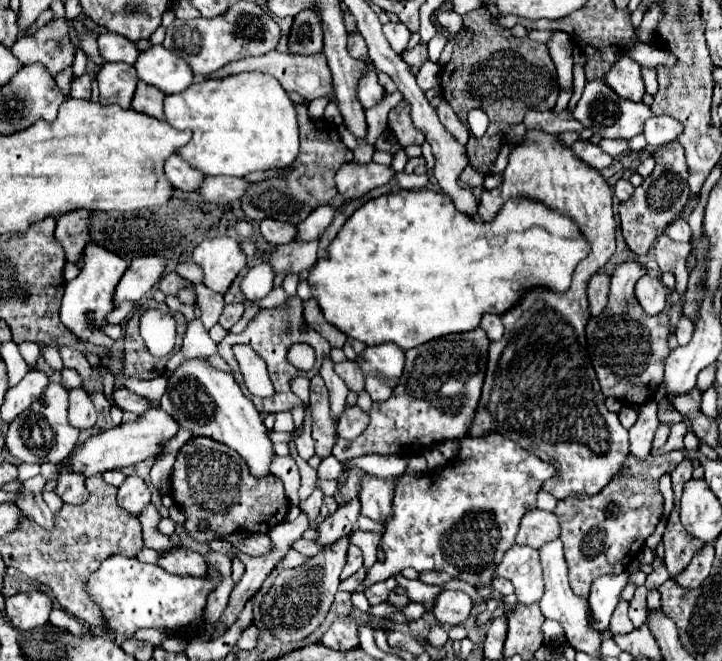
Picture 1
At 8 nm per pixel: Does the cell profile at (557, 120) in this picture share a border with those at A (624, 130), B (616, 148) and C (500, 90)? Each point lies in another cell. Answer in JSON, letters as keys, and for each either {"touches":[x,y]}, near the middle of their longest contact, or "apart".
{"A":{"touches":[577,119]},"B":"apart","C":{"touches":[535,110]}}

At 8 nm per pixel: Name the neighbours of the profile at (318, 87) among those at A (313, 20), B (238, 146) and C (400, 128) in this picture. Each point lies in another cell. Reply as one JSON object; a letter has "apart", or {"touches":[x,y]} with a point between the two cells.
{"A":{"touches":[304,54]},"B":{"touches":[251,71]},"C":"apart"}

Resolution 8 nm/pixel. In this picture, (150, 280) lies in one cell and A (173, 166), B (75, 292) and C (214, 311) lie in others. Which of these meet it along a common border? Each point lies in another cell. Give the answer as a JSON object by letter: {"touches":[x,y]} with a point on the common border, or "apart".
{"A":"apart","B":{"touches":[116,284]},"C":"apart"}

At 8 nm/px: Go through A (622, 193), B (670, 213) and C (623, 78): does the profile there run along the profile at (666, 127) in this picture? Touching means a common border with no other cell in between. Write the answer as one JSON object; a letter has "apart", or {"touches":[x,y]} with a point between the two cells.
{"A":"apart","B":{"touches":[666,142]},"C":"apart"}

